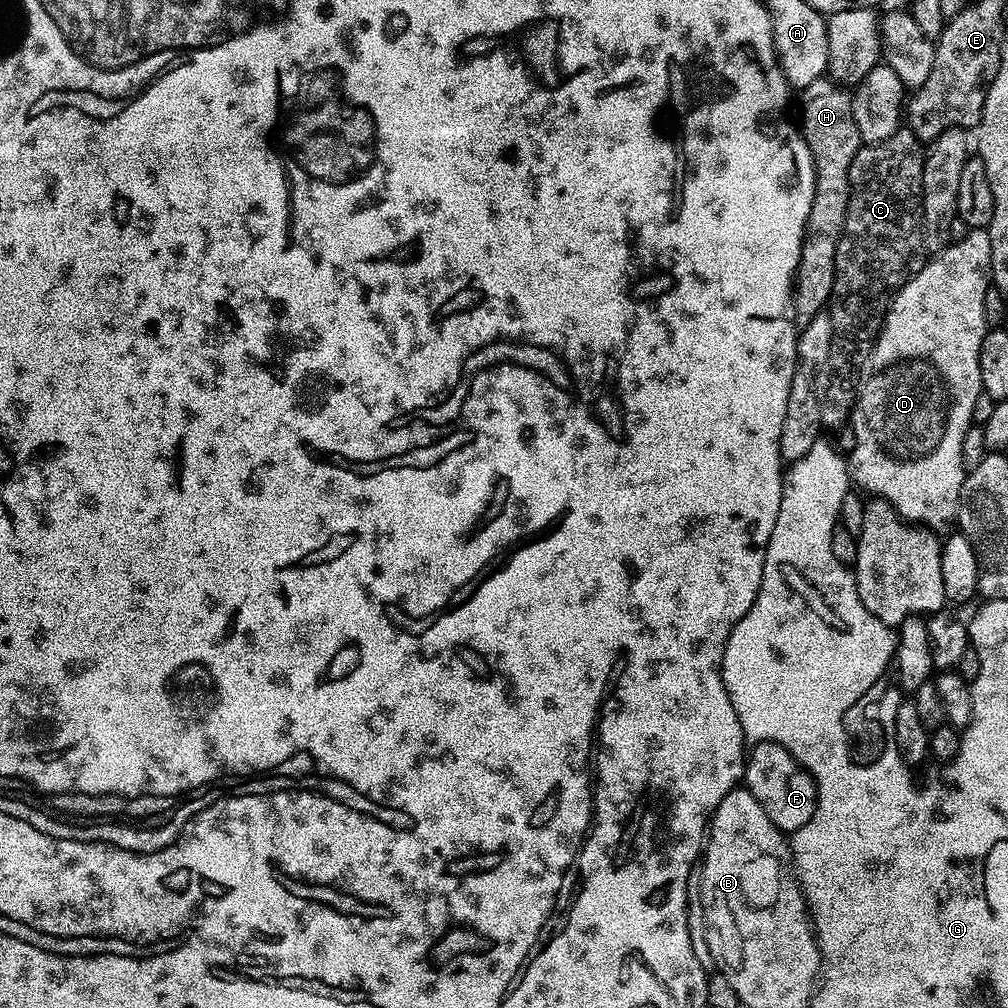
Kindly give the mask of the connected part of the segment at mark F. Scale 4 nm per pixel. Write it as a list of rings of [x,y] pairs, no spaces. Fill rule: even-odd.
[[[771,738],[747,741],[743,783],[748,792],[758,798],[770,822],[774,822],[774,826],[778,826],[785,834],[797,832],[801,835],[805,830],[810,830],[813,818],[821,811],[823,804],[820,803],[820,780],[814,781],[813,778],[817,772],[816,765],[804,761],[802,754],[794,751],[794,746],[781,745],[779,740]]]

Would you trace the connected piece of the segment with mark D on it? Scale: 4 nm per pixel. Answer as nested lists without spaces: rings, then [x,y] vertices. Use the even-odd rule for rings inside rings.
[[[973,227],[961,240],[948,245],[947,248],[935,253],[925,263],[924,269],[913,276],[906,286],[898,292],[892,304],[888,307],[888,315],[884,317],[884,327],[881,328],[872,353],[868,356],[866,371],[863,373],[864,385],[858,388],[858,407],[852,411],[850,430],[856,434],[856,445],[850,455],[850,476],[853,481],[861,484],[861,489],[876,490],[886,500],[890,501],[893,508],[905,517],[916,522],[932,522],[937,516],[940,520],[951,521],[956,515],[956,506],[960,502],[960,487],[966,475],[962,464],[962,438],[965,437],[969,425],[973,423],[971,410],[974,400],[982,392],[980,386],[980,367],[978,366],[978,350],[982,350],[982,338],[989,331],[990,325],[986,322],[982,302],[986,299],[986,290],[990,287],[992,274],[992,251],[990,250],[990,234],[987,227]]]

